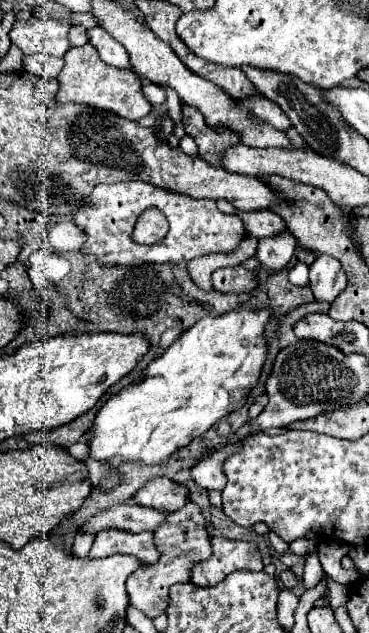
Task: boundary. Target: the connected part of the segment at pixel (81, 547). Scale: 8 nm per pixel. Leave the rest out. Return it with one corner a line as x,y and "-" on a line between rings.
78,530
76,532
76,538
74,538
74,546
72,546
72,552
76,556
86,556
90,552
90,546
94,542
94,534
92,532
86,532
86,530

